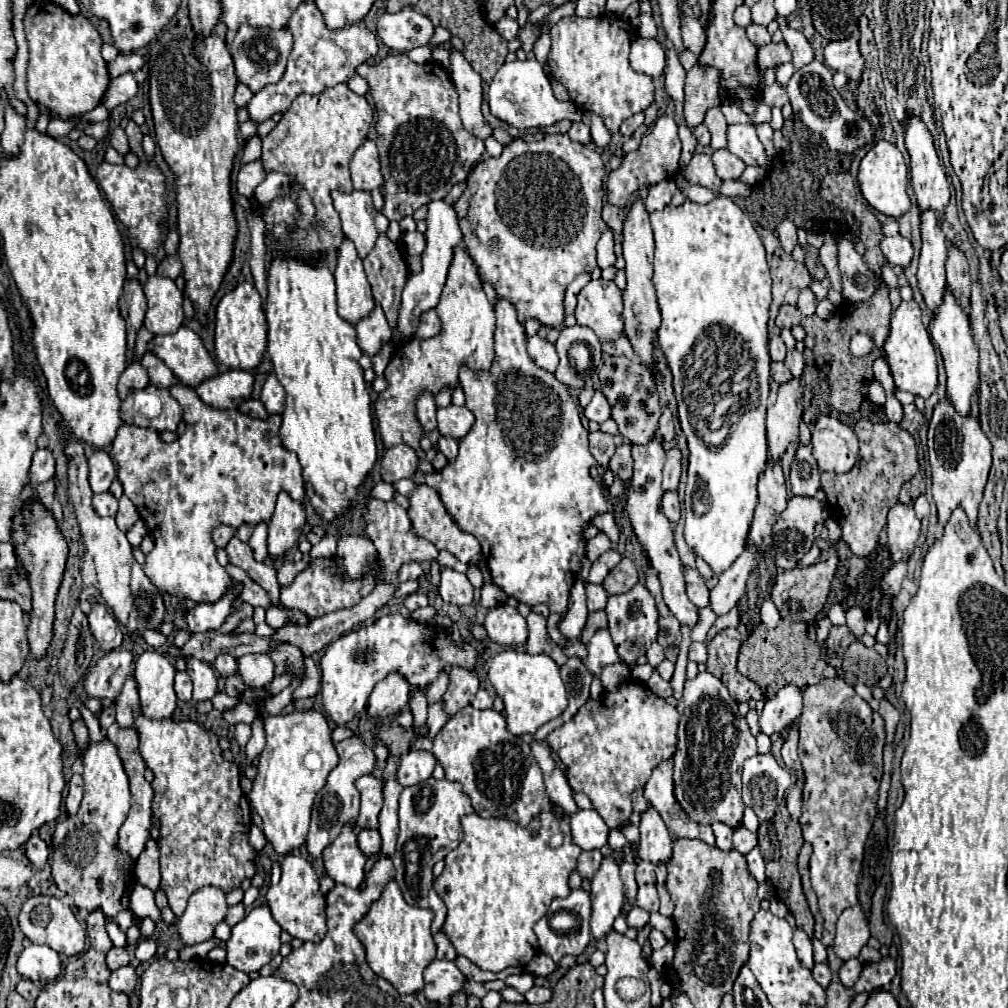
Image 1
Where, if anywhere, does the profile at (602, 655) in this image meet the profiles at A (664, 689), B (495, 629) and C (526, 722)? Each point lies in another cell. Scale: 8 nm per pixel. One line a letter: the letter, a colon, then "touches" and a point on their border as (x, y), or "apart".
A: apart
B: apart
C: apart

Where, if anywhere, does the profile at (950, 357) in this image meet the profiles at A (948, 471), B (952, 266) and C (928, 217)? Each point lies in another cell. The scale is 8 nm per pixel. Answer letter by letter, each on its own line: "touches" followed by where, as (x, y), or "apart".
A: touches (955, 409)
B: touches (956, 300)
C: touches (940, 305)

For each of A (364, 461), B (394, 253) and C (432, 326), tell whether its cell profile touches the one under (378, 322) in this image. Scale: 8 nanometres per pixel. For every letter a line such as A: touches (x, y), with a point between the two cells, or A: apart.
A: touches (357, 340)
B: touches (384, 314)
C: apart

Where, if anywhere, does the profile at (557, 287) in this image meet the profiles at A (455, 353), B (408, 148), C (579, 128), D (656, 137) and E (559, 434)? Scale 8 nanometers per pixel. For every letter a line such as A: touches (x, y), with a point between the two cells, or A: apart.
A: touches (473, 263)
B: touches (472, 168)
C: touches (577, 141)
D: touches (604, 191)
E: touches (514, 308)

